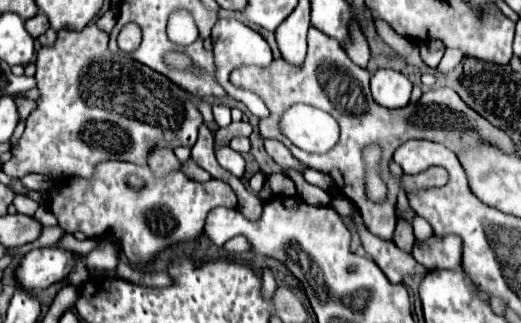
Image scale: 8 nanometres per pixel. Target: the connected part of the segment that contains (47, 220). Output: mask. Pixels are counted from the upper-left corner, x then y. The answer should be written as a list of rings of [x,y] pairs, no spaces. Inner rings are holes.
[[[40,206],[40,208],[36,210],[34,218],[38,218],[38,220],[42,222],[42,226],[48,226],[48,228],[56,228],[56,226],[58,226],[58,222],[54,220],[54,214],[52,214],[46,206]]]

